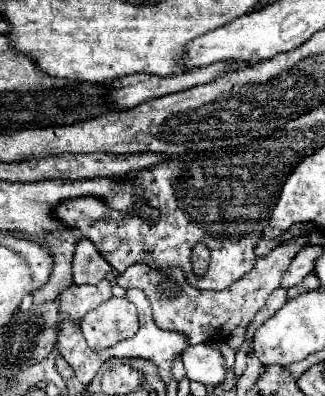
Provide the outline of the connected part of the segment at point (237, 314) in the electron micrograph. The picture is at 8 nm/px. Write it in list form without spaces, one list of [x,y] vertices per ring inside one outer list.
[[[295,238],[279,248],[275,248],[267,258],[259,258],[251,272],[247,272],[239,282],[231,284],[229,288],[215,292],[215,290],[197,290],[189,284],[185,284],[185,276],[179,268],[165,268],[165,272],[157,272],[157,268],[145,268],[145,264],[133,264],[133,268],[127,268],[117,276],[117,284],[121,288],[139,288],[147,294],[153,316],[157,326],[171,332],[181,332],[187,336],[187,342],[191,346],[201,342],[215,342],[229,338],[231,330],[237,326],[247,328],[249,322],[255,318],[255,314],[265,306],[269,294],[279,288],[281,276],[287,272],[291,260],[295,254],[305,246],[307,238]]]

